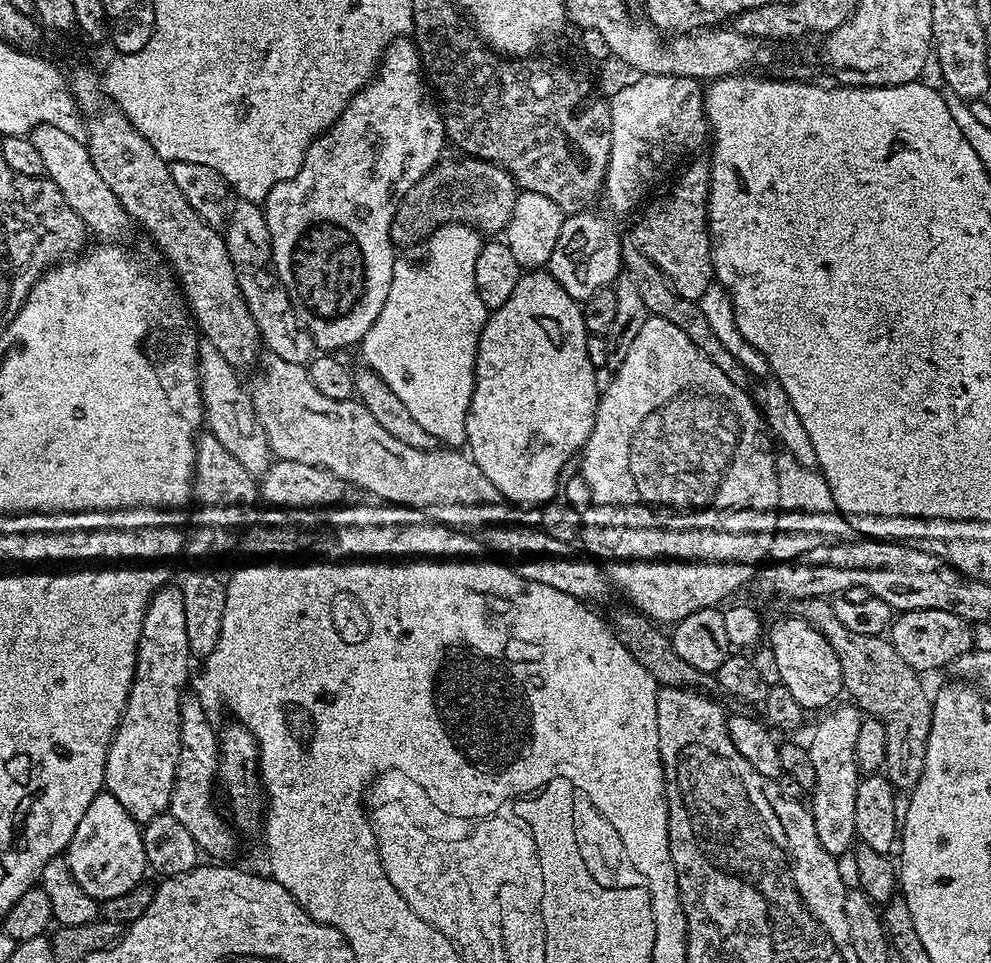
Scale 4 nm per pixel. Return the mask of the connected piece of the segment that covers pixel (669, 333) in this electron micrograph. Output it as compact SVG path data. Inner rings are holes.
M652 314L647 317L642 330L635 335L634 342L630 344L626 358L611 373L612 381L609 382L608 389L605 387L600 393L594 430L582 449L582 480L588 483L593 498L600 504L583 513L582 544L593 557L601 561L608 560L611 556L620 560L613 566L612 572L610 568L611 579L615 583L616 580L620 583L621 590L628 592L629 598L633 600L629 601L649 620L675 622L694 614L694 610L715 608L720 604L716 599L716 584L720 584L720 568L724 568L724 592L727 592L730 598L737 595L737 591L747 580L749 583L753 579L754 573L769 559L772 551L780 495L776 477L776 456L767 452L770 436L766 431L764 417L756 407L755 399L749 393L747 396L706 353L700 352L699 346L674 321L660 315ZM716 456L732 456L732 468L728 468L728 476L720 480L720 500L716 500ZM716 512L724 512L724 532L716 532Z

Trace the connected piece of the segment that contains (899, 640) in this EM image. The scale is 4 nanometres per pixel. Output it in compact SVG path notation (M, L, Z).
M910 610L893 619L890 639L894 650L915 672L927 674L935 668L947 669L958 659L973 650L973 625L950 610Z

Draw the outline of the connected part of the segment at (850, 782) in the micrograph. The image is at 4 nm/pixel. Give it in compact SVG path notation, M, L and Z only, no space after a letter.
M847 703L841 708L833 707L825 711L821 715L825 716L817 722L816 729L812 732L812 741L807 741L806 744L810 762L814 762L816 779L810 793L814 830L818 830L818 842L822 848L837 858L843 857L843 852L851 853L858 840L854 822L854 798L862 779L862 771L856 764L855 756L862 712L855 703Z

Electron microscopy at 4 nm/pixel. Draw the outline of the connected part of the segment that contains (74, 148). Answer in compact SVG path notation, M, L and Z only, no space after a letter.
M40 124L33 128L30 139L42 158L47 179L62 190L62 194L72 209L78 214L78 218L84 223L89 233L97 232L100 238L116 238L116 235L130 224L128 212L118 202L114 190L102 182L102 174L94 170L94 162L88 153L88 145L83 139L80 140L69 129L59 128L53 124Z

